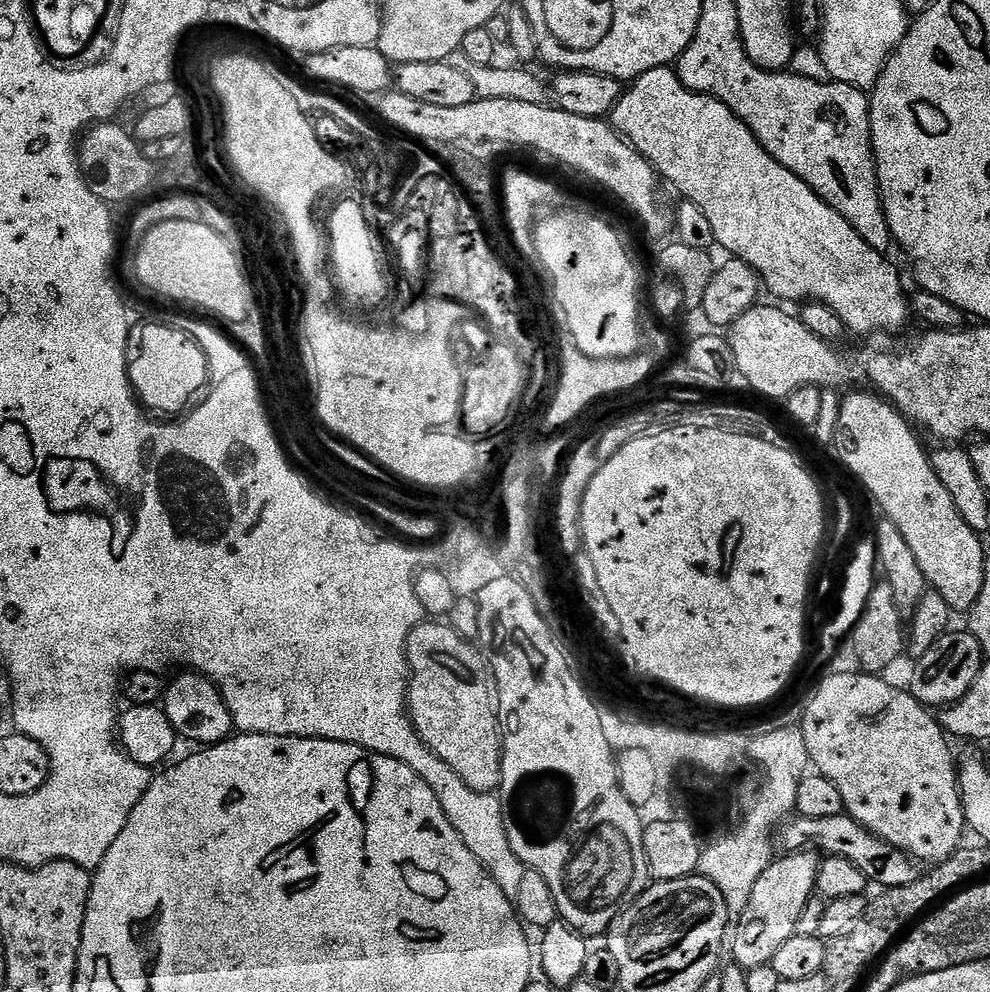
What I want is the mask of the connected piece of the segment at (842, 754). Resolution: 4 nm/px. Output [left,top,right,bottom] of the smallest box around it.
[798,670,966,866]

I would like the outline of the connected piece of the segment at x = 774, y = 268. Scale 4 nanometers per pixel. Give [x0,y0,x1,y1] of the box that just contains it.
[610,67,910,336]

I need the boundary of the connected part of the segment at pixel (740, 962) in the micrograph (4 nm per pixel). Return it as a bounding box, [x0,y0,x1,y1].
[730,850,821,970]

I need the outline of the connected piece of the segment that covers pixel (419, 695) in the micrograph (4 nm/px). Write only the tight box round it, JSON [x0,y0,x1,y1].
[406,622,504,793]

